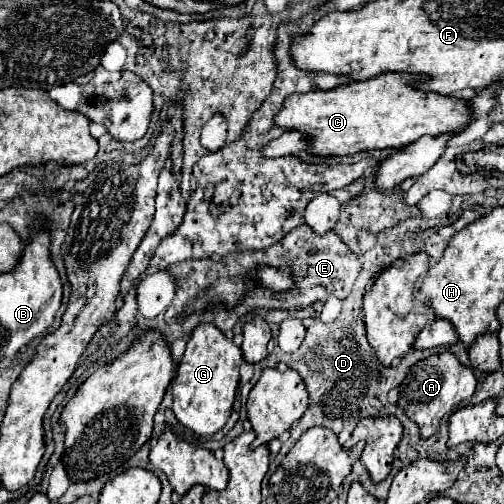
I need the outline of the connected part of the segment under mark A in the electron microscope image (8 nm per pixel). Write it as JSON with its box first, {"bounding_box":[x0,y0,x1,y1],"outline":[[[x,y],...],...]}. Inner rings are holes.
{"bounding_box":[397,351,477,439],"outline":[[[451,351],[435,353],[427,359],[417,361],[409,369],[407,377],[401,383],[397,405],[405,411],[405,415],[411,421],[415,421],[421,427],[423,439],[427,439],[439,431],[443,415],[451,413],[461,401],[469,399],[475,393],[475,385],[477,385],[477,379],[475,379],[473,371],[469,367],[465,367]]]}

